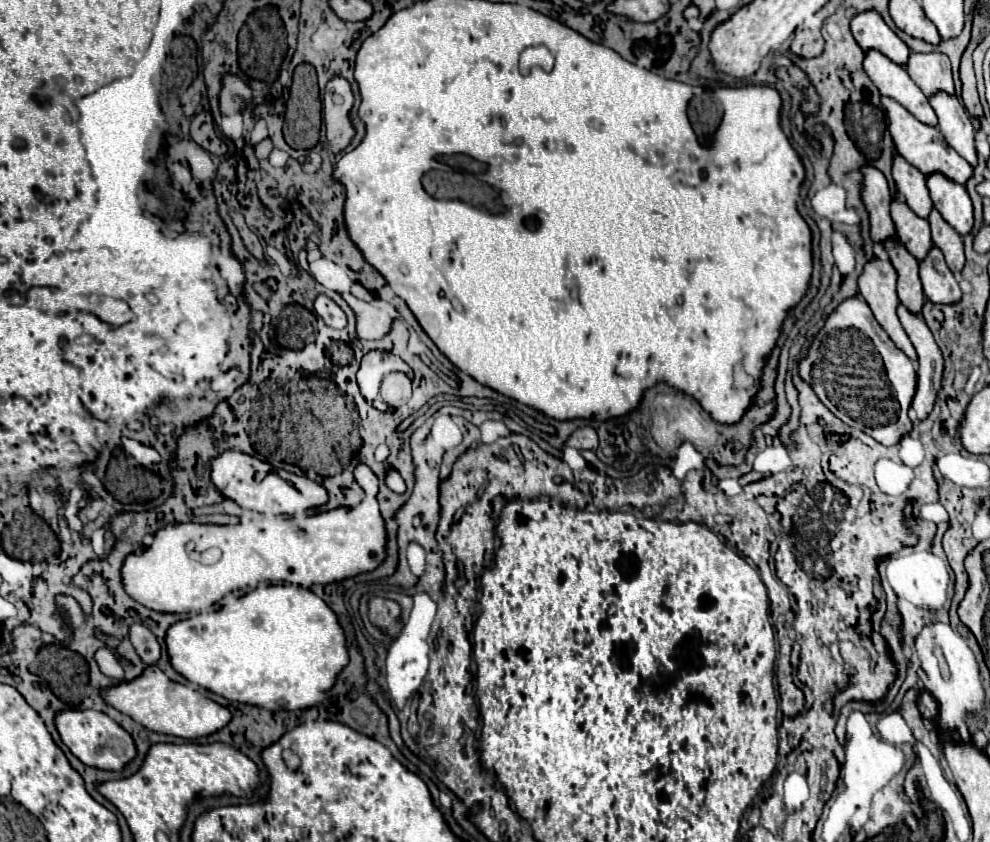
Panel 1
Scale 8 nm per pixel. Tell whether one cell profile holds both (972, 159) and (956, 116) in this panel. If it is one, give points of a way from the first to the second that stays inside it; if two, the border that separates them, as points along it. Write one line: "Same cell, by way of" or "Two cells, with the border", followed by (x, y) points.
Same cell, by way of (961, 138)

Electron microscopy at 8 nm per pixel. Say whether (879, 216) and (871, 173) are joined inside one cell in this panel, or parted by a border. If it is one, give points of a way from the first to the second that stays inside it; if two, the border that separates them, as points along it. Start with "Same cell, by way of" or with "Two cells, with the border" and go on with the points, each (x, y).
Same cell, by way of (876, 195)

